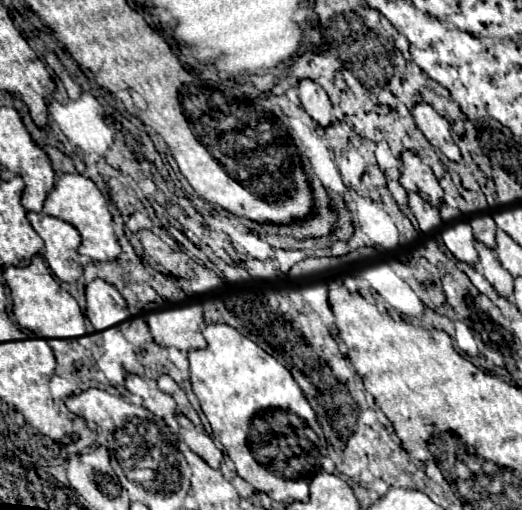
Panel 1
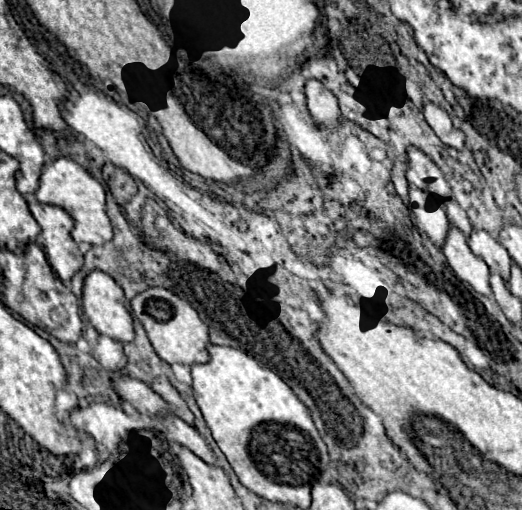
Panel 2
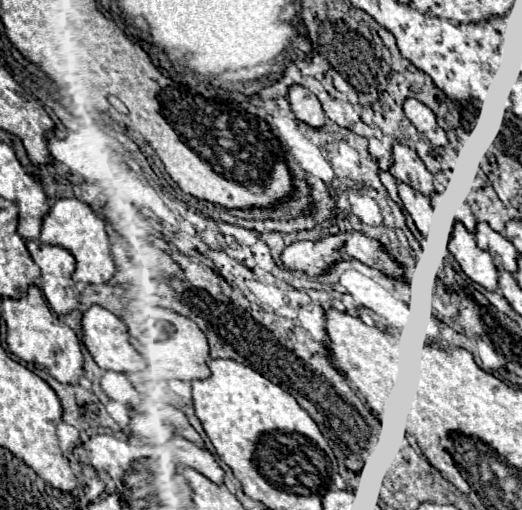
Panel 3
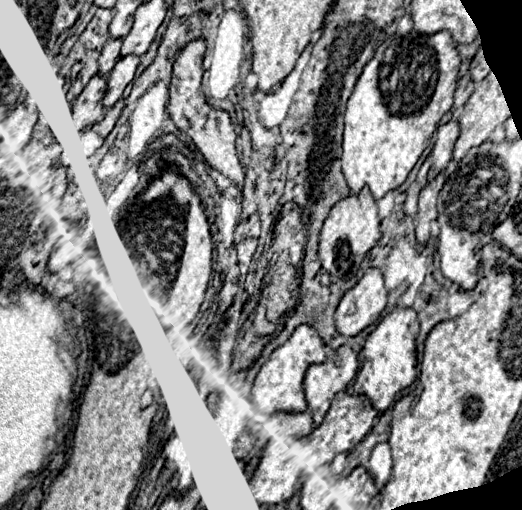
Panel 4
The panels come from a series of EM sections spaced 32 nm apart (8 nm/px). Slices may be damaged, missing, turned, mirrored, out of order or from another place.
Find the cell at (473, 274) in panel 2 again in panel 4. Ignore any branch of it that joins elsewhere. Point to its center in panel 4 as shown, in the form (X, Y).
(148, 16)

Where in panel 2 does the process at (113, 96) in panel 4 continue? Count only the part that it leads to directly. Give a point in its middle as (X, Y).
(432, 218)

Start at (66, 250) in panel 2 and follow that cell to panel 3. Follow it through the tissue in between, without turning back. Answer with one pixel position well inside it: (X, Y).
(58, 266)

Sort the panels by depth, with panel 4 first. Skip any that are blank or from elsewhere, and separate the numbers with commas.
4, 1, 3, 2

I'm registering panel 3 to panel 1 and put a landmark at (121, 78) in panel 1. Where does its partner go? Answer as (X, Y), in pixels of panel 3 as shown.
(105, 89)

